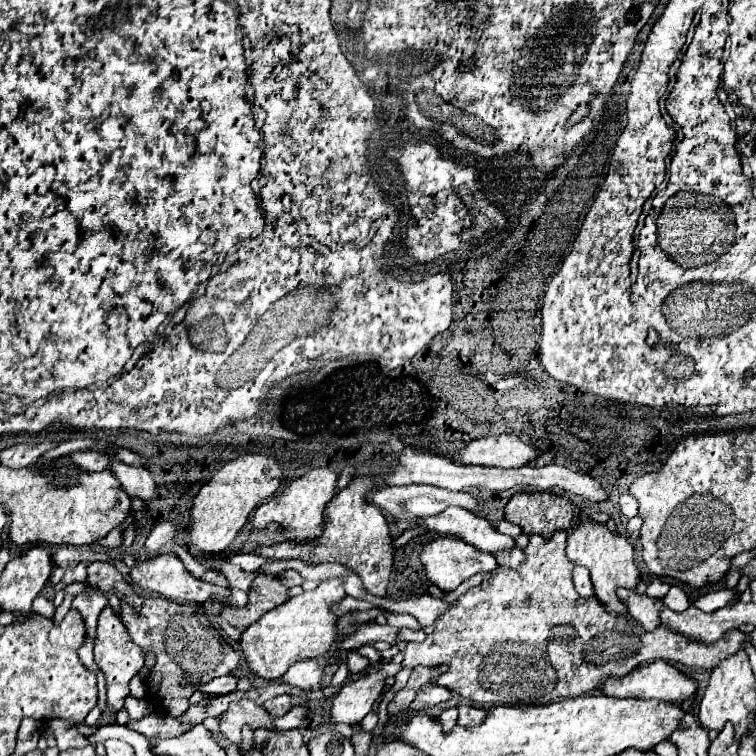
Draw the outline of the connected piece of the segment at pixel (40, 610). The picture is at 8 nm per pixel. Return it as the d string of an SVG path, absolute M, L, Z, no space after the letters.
M37 596L35 602L33 602L33 610L45 618L53 618L55 614L55 604L51 598L45 598L45 596Z

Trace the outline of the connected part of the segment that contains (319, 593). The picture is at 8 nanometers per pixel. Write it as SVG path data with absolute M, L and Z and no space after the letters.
M341 576L321 582L315 590L303 592L285 604L273 608L257 622L253 622L241 634L241 648L247 658L249 668L267 680L281 678L291 664L303 658L321 658L329 652L329 648L343 640L343 634L337 628L337 616L333 614L331 606L339 604L345 598L345 580Z

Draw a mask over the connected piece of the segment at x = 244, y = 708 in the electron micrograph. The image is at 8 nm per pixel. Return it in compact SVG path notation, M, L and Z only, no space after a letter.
M249 698L237 700L229 704L229 710L223 712L221 716L221 732L235 744L241 742L241 726L249 724L253 730L255 728L273 728L271 726L271 716L265 712L263 706L255 704Z

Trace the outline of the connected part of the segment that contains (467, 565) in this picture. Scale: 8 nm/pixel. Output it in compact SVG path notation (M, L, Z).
M437 538L421 552L423 568L433 584L441 590L455 590L465 578L479 572L495 572L493 556L473 548L461 538Z

